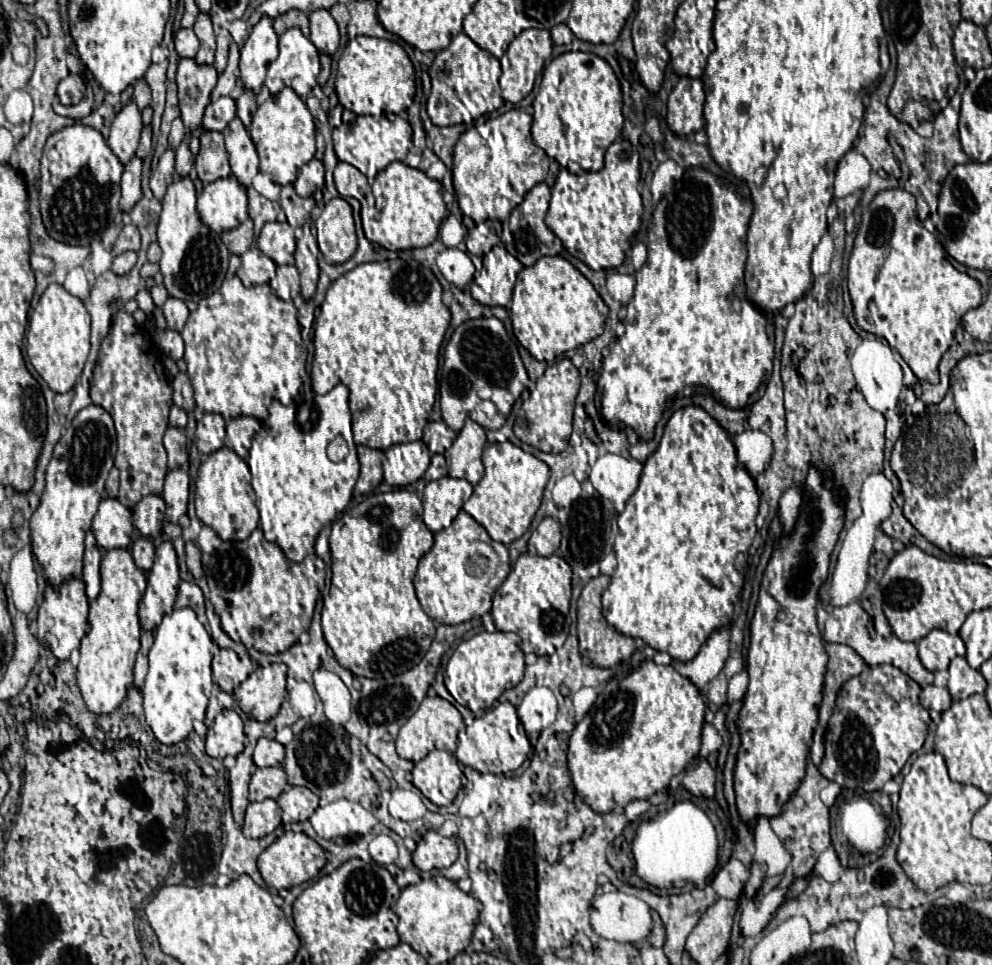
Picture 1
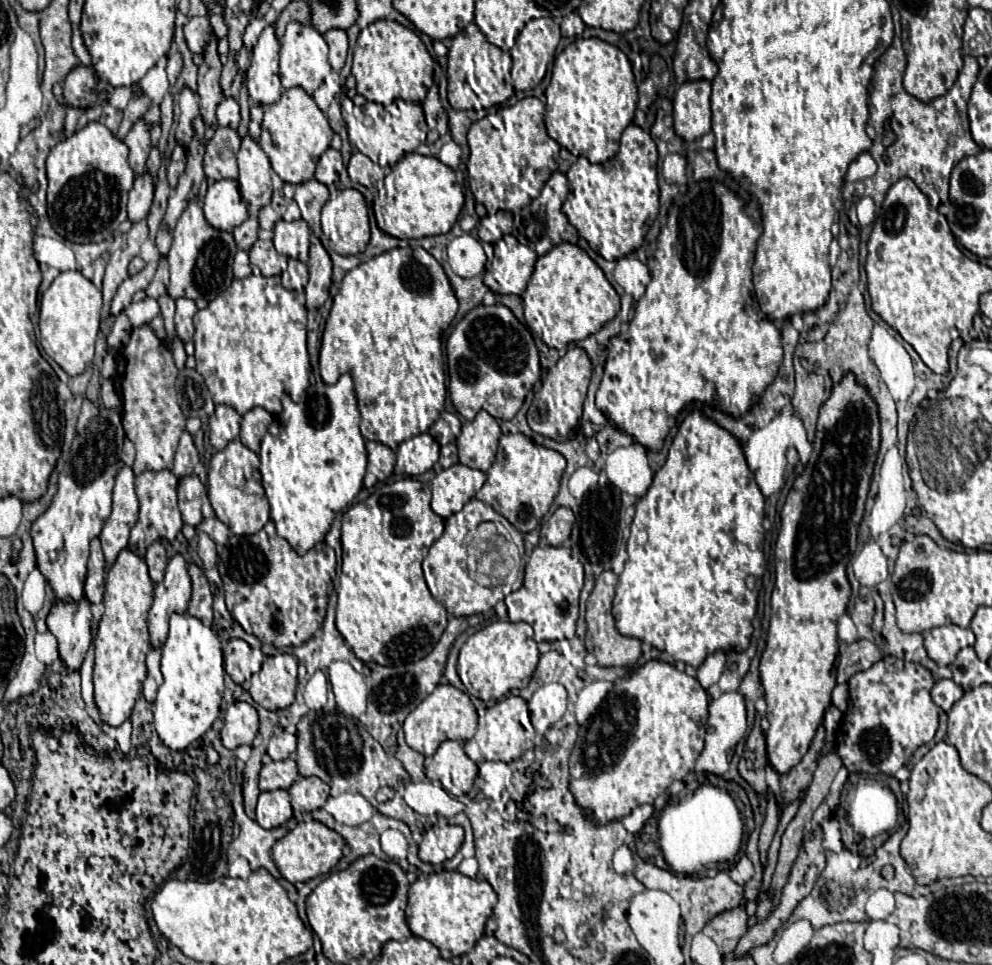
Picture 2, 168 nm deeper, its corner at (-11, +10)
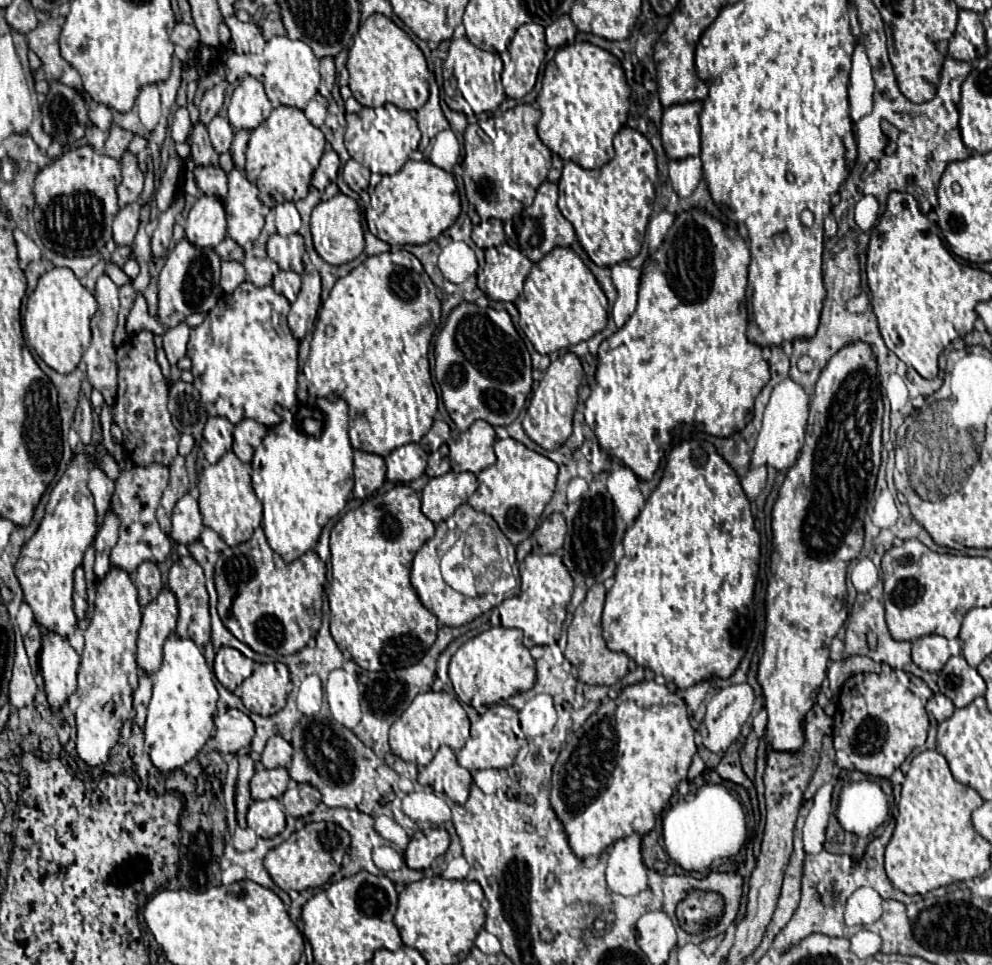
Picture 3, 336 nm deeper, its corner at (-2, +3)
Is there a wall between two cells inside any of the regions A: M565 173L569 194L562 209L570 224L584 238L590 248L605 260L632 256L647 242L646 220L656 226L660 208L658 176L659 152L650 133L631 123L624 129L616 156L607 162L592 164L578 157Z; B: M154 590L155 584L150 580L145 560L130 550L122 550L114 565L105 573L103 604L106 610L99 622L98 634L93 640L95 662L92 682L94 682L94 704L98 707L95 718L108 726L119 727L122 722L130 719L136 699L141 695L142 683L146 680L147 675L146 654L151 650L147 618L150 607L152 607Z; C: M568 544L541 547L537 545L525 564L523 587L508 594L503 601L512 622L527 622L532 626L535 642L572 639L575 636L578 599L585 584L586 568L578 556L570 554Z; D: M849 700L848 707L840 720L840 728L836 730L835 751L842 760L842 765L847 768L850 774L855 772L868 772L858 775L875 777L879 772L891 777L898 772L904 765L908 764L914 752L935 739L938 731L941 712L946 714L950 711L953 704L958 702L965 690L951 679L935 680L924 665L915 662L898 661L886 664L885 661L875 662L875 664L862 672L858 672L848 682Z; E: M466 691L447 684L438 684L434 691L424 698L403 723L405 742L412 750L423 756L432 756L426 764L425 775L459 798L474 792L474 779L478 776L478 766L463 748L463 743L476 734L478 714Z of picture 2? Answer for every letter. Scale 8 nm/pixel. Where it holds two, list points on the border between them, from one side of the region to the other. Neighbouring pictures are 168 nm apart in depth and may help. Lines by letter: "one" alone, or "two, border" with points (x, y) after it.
A: one
B: one
C: one
D: two, border (936, 680), (931, 687), (930, 697), (940, 712)
E: two, border (462, 743), (456, 739), (445, 739), (435, 749), (432, 756)

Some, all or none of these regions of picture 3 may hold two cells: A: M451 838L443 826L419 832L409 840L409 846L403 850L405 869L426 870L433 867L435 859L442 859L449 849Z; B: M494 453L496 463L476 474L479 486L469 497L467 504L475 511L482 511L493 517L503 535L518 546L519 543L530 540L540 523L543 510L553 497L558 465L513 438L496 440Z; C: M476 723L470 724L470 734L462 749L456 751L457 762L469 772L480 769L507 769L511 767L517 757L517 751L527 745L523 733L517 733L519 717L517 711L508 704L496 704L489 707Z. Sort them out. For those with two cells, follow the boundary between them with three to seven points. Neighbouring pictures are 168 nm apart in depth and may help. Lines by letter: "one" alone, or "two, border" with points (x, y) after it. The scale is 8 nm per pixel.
A: one
B: one
C: one

